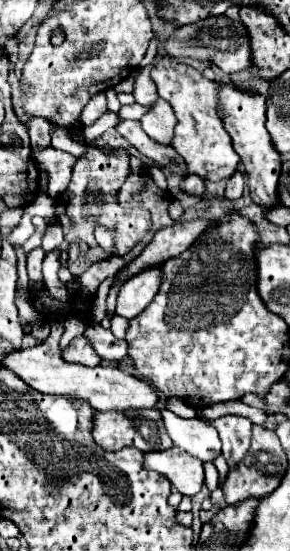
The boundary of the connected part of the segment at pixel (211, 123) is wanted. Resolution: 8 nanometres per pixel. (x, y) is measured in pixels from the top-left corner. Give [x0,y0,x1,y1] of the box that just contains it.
[152,57,240,181]

